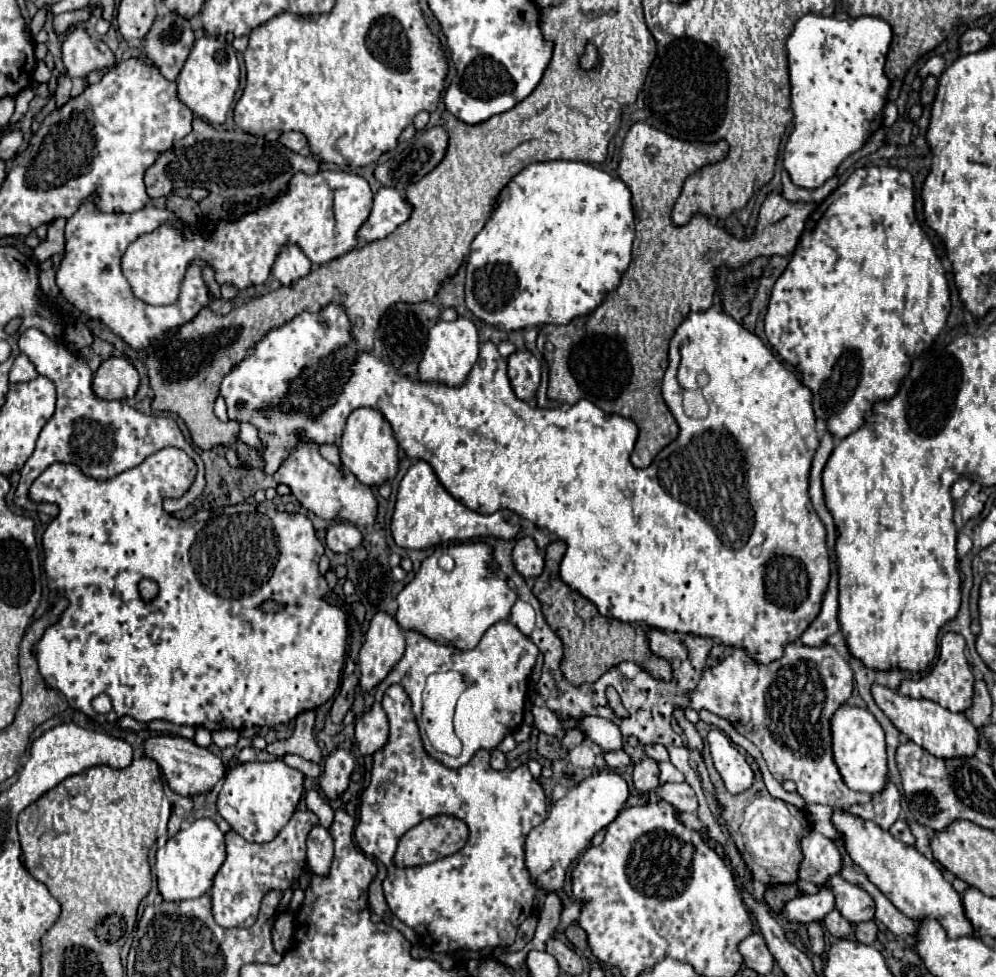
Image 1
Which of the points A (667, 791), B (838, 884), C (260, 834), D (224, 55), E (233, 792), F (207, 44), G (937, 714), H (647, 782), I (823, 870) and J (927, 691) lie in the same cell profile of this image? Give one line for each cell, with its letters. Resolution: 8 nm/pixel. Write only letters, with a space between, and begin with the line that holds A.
A
B
C E
D F
G
H
I
J

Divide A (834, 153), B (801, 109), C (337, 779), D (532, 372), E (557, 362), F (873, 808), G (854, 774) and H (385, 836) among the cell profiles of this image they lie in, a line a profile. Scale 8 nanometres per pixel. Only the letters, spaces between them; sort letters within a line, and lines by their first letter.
A B
C
D
E
F
G
H

